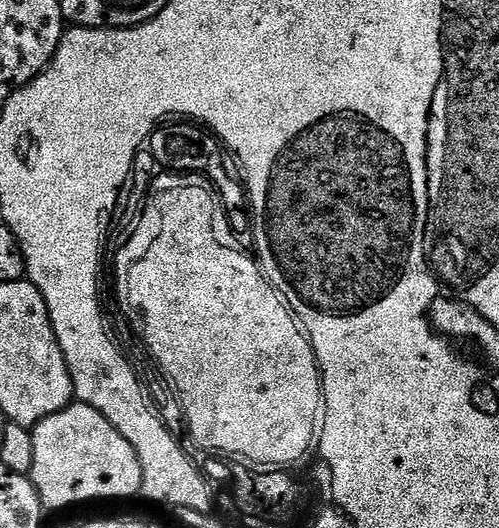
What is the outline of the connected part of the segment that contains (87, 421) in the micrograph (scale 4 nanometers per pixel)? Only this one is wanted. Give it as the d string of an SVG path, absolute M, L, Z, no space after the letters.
M81 401L42 419L32 428L32 469L29 477L42 499L43 508L62 511L93 499L130 499L142 490L140 461L126 438L97 409Z

